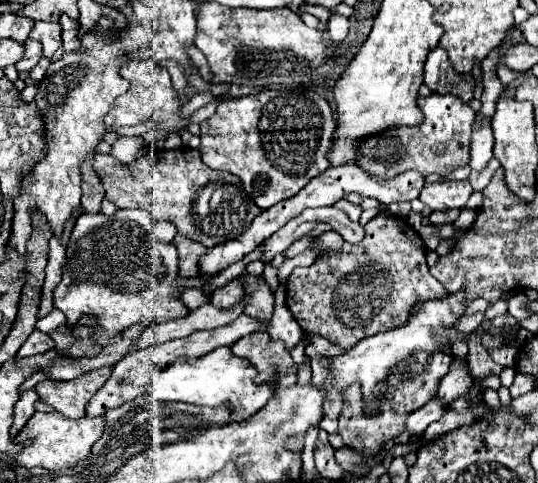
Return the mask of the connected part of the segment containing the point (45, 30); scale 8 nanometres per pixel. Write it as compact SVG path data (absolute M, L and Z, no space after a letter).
M35 22L29 38L43 44L43 56L51 58L55 50L61 46L61 26L59 22Z

